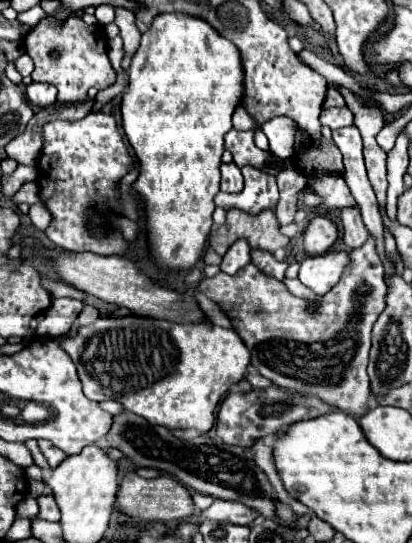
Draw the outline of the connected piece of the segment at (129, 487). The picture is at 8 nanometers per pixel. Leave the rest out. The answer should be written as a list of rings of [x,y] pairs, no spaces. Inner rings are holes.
[[[130,472],[130,474],[124,476],[124,480],[120,484],[120,490],[118,490],[116,506],[126,516],[136,518],[136,520],[144,520],[144,522],[150,522],[150,520],[164,520],[164,522],[182,520],[182,518],[188,518],[188,516],[198,512],[190,492],[180,482],[176,482],[174,478],[160,476],[160,478],[148,480],[148,478],[138,476],[136,472]]]

